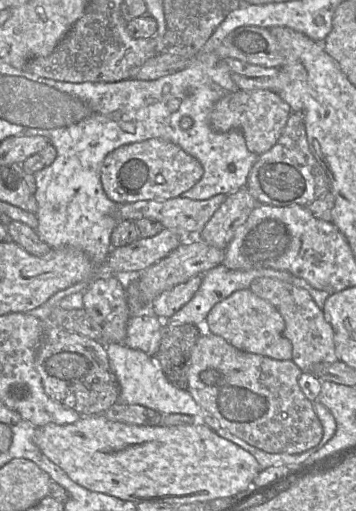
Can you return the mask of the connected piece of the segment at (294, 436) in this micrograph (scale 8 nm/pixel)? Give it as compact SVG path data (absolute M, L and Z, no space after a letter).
M203 330L191 351L188 391L203 410L217 418L223 428L248 444L267 453L302 453L320 442L323 428L313 411L313 403L300 389L298 378L301 373L293 360L275 360L243 352L222 337Z

